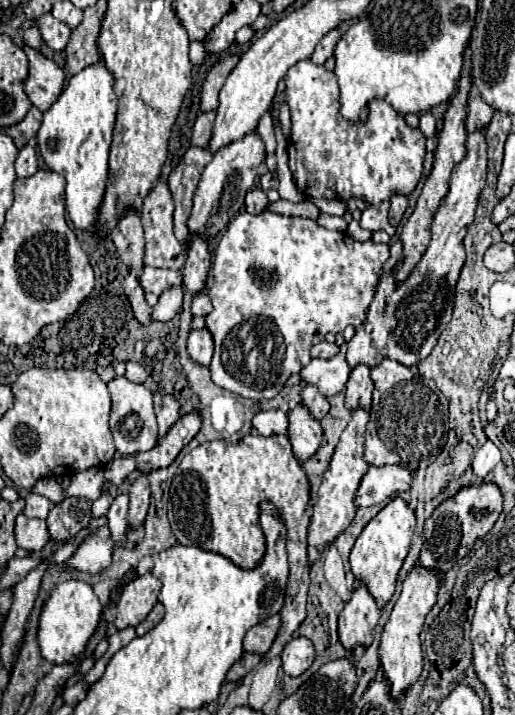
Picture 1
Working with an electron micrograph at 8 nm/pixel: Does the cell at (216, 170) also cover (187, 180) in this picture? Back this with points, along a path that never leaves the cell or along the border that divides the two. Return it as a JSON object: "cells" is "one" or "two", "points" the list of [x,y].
{"cells":"two","points":[[190,234],[188,220],[192,211],[194,196],[204,168],[213,160],[213,153]]}

